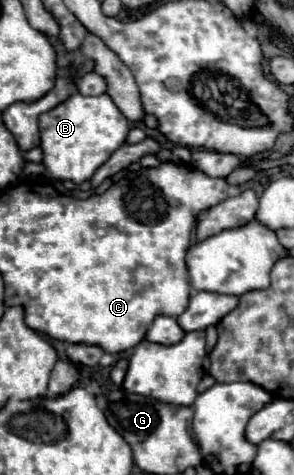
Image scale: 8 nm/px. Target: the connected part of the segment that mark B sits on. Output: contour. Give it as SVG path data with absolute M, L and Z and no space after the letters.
M81 93L69 95L67 101L59 103L51 111L39 115L39 133L41 133L41 149L43 149L43 165L45 165L45 177L49 181L73 181L83 183L91 179L91 175L107 161L107 157L125 143L125 137L129 133L129 121L123 117L123 113L117 109L117 105L111 101L109 95L99 97L85 97Z

